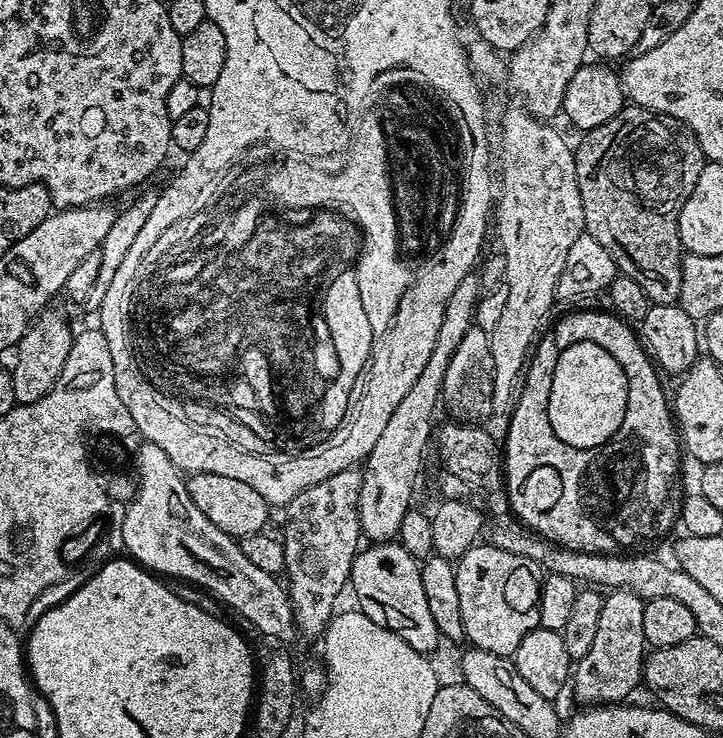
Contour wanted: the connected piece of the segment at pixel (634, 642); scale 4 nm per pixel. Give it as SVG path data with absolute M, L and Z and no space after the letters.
M625 588L609 591L604 596L602 614L598 618L598 634L594 634L590 651L574 664L570 692L576 695L580 706L618 704L627 701L636 687L641 687L646 655L642 630L645 603L638 594L627 592Z

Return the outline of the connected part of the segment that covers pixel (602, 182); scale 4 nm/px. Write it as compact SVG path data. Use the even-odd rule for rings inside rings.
M626 106L610 122L598 126L594 130L583 133L579 137L580 145L575 145L576 154L576 177L578 178L578 190L582 194L582 214L584 215L584 227L587 235L598 238L602 246L606 246L608 253L614 258L617 269L623 275L629 276L642 286L652 304L675 304L679 301L680 291L682 290L682 245L680 243L680 211L690 198L694 186L698 186L698 174L702 174L706 157L704 151L700 148L700 141L696 135L689 130L684 124L680 123L673 116L662 116L658 112L652 112L649 108L638 108L635 106Z

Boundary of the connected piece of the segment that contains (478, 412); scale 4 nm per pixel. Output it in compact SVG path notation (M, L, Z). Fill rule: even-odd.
M473 324L470 330L462 338L461 345L451 355L450 363L446 368L446 375L443 379L443 390L440 391L441 407L449 413L448 416L457 422L463 424L480 424L483 423L490 414L493 415L493 384L494 384L494 356L492 350L492 341L489 331L480 328L480 325Z

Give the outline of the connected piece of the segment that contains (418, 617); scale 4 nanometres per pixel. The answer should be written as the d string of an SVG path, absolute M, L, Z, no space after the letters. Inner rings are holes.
M372 542L361 547L352 563L350 592L356 595L355 607L378 626L398 634L406 646L432 654L442 637L426 603L426 590L422 590L421 561L406 552L399 542Z

